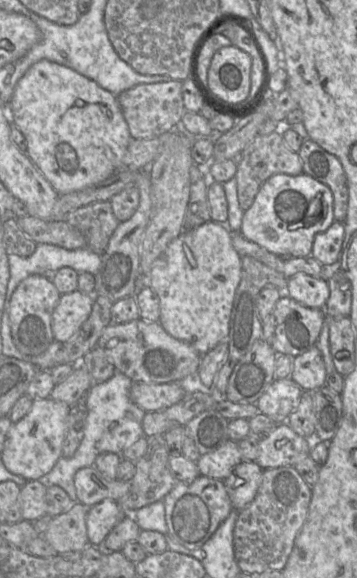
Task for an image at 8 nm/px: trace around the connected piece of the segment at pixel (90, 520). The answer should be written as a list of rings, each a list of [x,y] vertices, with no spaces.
[[[105,499],[89,507],[86,516],[89,545],[102,547],[110,531],[128,514],[113,499]]]

